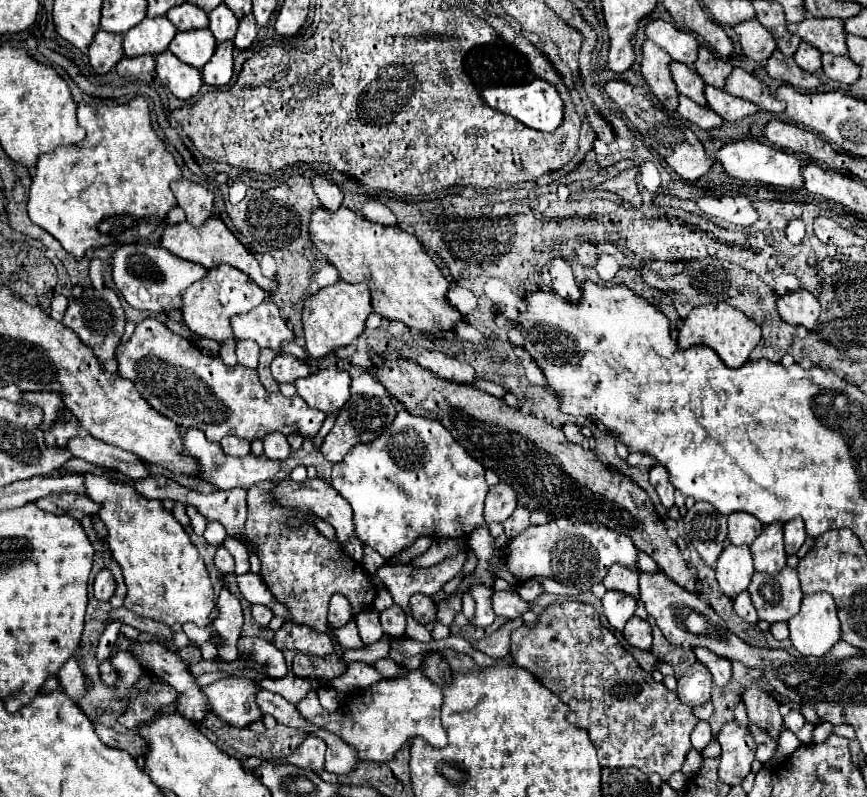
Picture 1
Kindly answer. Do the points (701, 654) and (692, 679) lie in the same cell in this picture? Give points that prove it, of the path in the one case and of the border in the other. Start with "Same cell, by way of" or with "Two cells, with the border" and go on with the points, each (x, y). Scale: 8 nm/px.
Two cells, with the border (696, 660), (703, 663), (703, 665), (706, 665), (707, 669), (709, 669), (709, 671), (711, 672), (711, 675), (714, 679), (715, 689)

